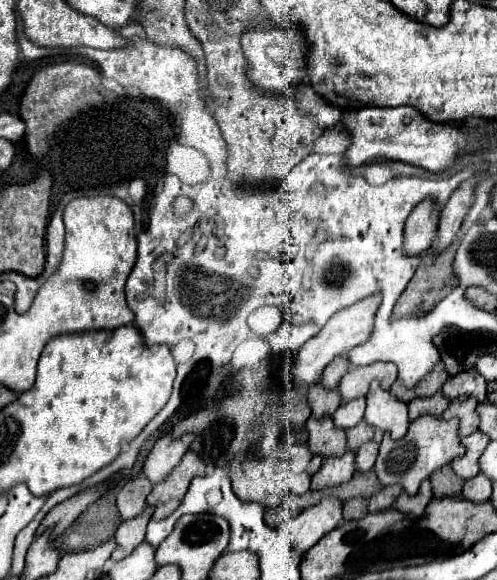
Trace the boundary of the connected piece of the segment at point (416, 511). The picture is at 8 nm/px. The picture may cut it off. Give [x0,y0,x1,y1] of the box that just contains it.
[393,481,431,517]

